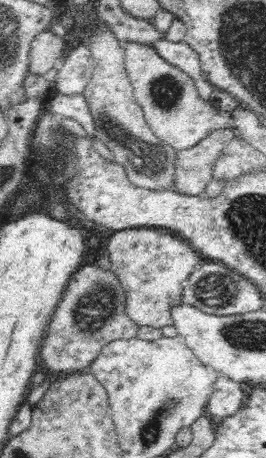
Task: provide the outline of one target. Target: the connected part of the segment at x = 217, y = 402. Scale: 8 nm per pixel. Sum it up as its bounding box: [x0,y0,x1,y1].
[206,376,248,419]

